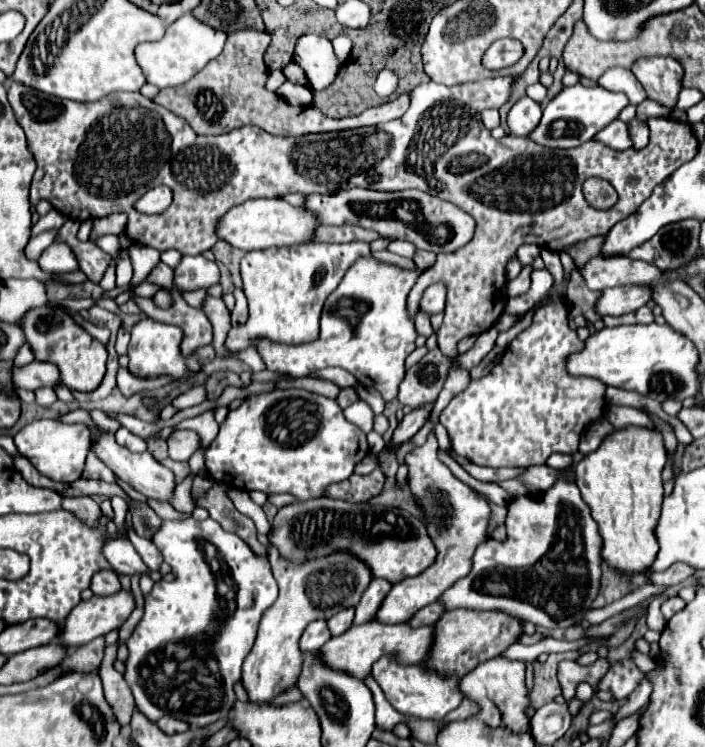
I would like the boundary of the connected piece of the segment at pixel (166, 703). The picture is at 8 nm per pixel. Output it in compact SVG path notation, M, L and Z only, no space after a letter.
M186 518L186 520L164 520L162 526L156 530L156 534L152 536L152 542L156 544L156 548L162 552L164 560L172 566L172 572L176 576L174 582L158 582L154 584L152 592L148 596L144 596L144 614L140 618L140 622L136 624L132 636L128 638L126 646L128 646L128 660L126 660L126 682L134 694L134 700L136 700L136 706L138 710L150 718L152 722L156 722L158 718L162 716L172 716L172 718L180 718L184 722L188 722L192 728L204 728L216 720L222 720L226 718L232 702L234 702L234 682L240 680L240 670L242 670L242 662L244 658L250 654L252 646L254 646L254 640L256 640L256 632L258 632L258 624L260 624L260 618L264 614L264 610L268 610L276 598L278 598L278 584L272 576L272 570L270 570L270 562L268 558L260 558L256 556L248 544L244 540L240 540L236 534L232 532L226 532L222 530L222 526L218 522L214 522L212 518L208 520L194 520L194 518Z

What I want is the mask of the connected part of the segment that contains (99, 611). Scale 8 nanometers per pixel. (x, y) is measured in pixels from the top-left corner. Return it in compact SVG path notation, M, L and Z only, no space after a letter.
M118 590L112 596L92 596L90 600L80 602L76 606L76 610L70 612L70 616L62 624L62 634L58 636L58 640L64 646L72 646L72 648L88 644L90 640L94 640L98 636L106 636L108 632L118 630L128 620L128 616L132 614L134 608L136 608L136 602L134 602L132 590Z

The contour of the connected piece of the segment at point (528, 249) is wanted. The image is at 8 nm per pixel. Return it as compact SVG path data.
M524 244L518 248L518 260L522 266L530 266L538 254L540 254L540 248L536 248L532 244Z

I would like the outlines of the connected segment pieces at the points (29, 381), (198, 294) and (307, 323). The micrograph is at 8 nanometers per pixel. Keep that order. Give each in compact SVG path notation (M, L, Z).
M32 360L26 366L12 366L12 384L16 388L36 390L40 386L54 388L60 382L60 372L52 362Z
M197 289L194 291L181 291L180 294L190 306L202 309L207 292L205 289Z
M366 242L300 244L246 252L242 258L242 282L250 318L244 326L233 327L228 332L226 348L230 352L246 350L260 338L282 344L304 344L316 340L324 300L360 256L372 256Z

